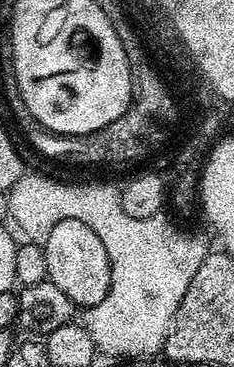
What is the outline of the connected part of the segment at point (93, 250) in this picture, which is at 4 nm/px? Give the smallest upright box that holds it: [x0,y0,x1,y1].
[45,220,111,309]

